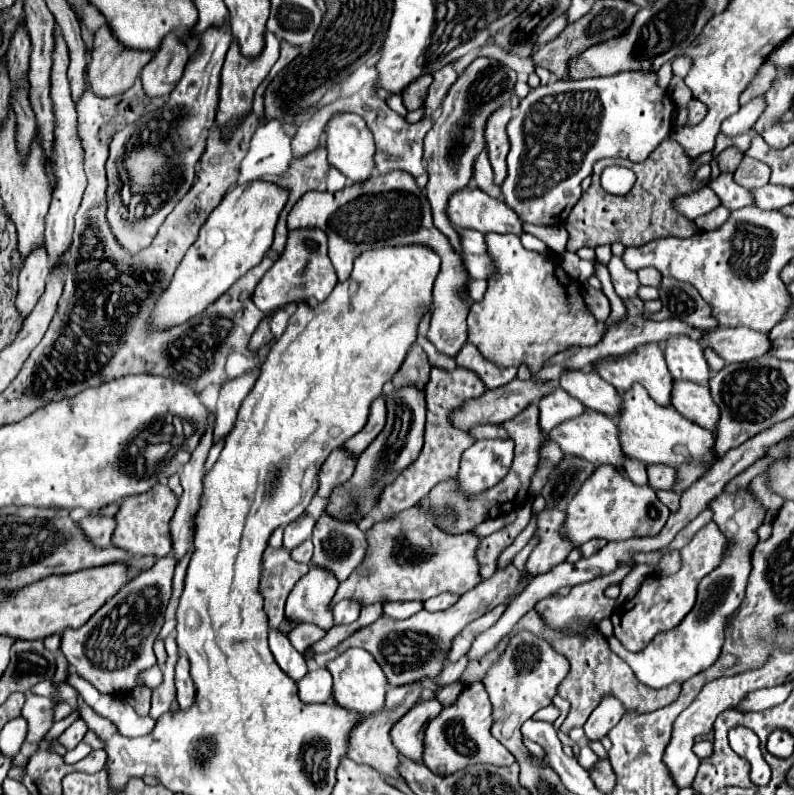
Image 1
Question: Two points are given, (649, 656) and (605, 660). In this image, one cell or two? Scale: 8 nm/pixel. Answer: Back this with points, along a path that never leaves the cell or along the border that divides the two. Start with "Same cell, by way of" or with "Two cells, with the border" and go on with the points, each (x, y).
Two cells, with the border (607, 639), (610, 649), (630, 666), (634, 675), (645, 686), (661, 689), (677, 682), (683, 682)

